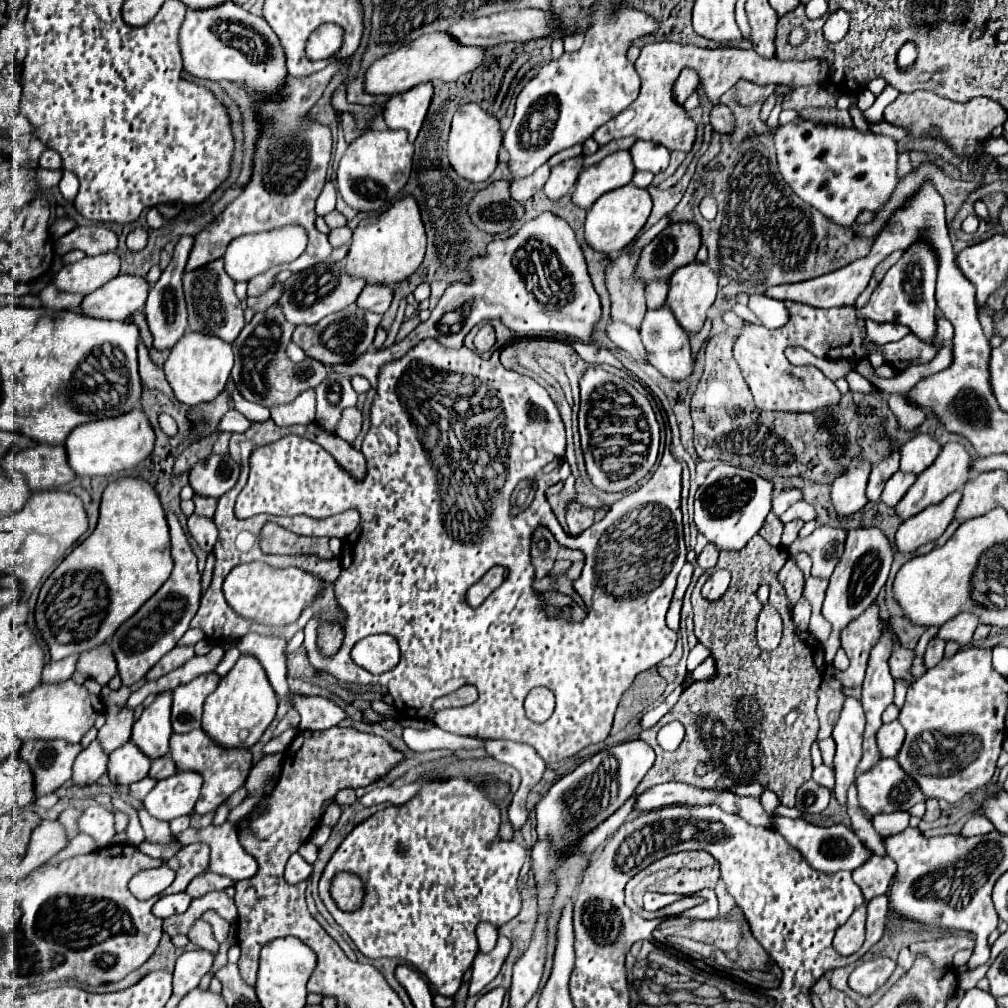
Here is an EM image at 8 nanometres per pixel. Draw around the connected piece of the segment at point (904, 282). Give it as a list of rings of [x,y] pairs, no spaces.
[[[917,242],[915,246],[909,246],[907,252],[899,258],[895,266],[887,270],[883,280],[875,286],[871,300],[865,308],[857,310],[861,318],[871,318],[877,322],[899,322],[911,328],[913,334],[917,334],[923,340],[931,340],[935,334],[935,278],[937,278],[939,262],[935,264],[935,254],[931,254],[931,246],[923,246],[923,242]]]

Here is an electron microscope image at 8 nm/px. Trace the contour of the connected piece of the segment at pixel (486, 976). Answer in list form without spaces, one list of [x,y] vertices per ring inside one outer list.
[[[501,934],[498,937],[497,946],[489,954],[479,952],[475,962],[473,962],[475,966],[473,966],[473,976],[471,976],[473,980],[471,980],[471,986],[469,986],[469,996],[479,994],[499,974],[505,958],[511,952],[511,940]]]

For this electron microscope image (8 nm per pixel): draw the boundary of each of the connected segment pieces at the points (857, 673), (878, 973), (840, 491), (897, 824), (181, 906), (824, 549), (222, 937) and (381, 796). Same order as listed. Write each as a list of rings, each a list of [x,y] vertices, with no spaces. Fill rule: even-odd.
[[[873,604],[867,612],[855,618],[841,634],[841,646],[845,648],[851,663],[847,670],[835,669],[835,678],[841,680],[845,688],[855,688],[863,684],[863,674],[867,670],[867,662],[875,642],[881,638],[879,628],[879,608]]]
[[[881,956],[873,962],[867,962],[867,968],[855,968],[853,974],[849,976],[849,986],[859,992],[859,994],[871,994],[873,990],[877,990],[893,972],[895,962]]]
[[[853,460],[849,470],[841,474],[831,486],[831,500],[839,516],[851,516],[867,504],[865,488],[871,466],[867,462]]]
[[[891,812],[891,814],[875,814],[873,816],[873,828],[885,838],[891,834],[897,834],[909,826],[909,814],[907,812]]]
[[[187,892],[173,894],[173,896],[163,896],[159,902],[153,906],[153,914],[159,918],[169,918],[173,914],[183,914],[191,904],[191,896]]]
[[[819,526],[809,538],[799,538],[791,544],[791,550],[803,550],[813,558],[813,570],[811,574],[817,578],[831,578],[839,554],[843,554],[843,542],[847,538],[847,532],[841,528],[831,526]]]
[[[209,910],[209,912],[203,914],[201,918],[207,920],[207,922],[213,926],[213,932],[215,932],[215,938],[217,938],[219,944],[227,942],[227,938],[229,938],[229,930],[231,928],[231,924],[227,920],[219,918],[219,914],[215,914],[215,910],[213,910],[213,912]]]
[[[407,784],[401,788],[379,788],[379,790],[365,794],[361,798],[361,804],[373,806],[373,804],[381,804],[381,802],[391,802],[391,804],[399,806],[399,804],[407,802],[409,798],[413,798],[419,792],[419,788],[421,788],[421,784]]]

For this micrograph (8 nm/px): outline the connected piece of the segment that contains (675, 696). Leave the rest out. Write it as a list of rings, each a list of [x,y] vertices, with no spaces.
[[[679,686],[679,688],[675,688],[661,704],[657,704],[653,710],[649,710],[649,712],[645,712],[643,714],[643,718],[641,718],[641,724],[643,724],[643,728],[649,728],[649,726],[653,726],[653,724],[657,724],[673,706],[675,706],[675,702],[679,700],[679,696],[681,696],[681,690],[683,690],[683,686]]]

